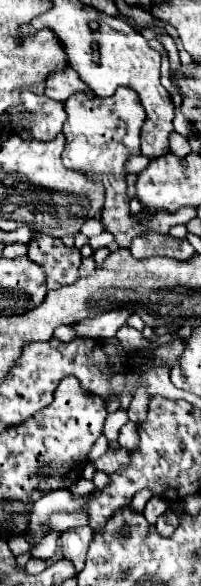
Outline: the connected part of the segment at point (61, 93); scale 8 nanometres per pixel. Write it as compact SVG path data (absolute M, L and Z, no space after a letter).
M65 67L57 73L51 73L49 79L45 79L45 95L57 101L65 101L69 95L85 91L91 93L91 89L77 77L77 73L71 67Z

